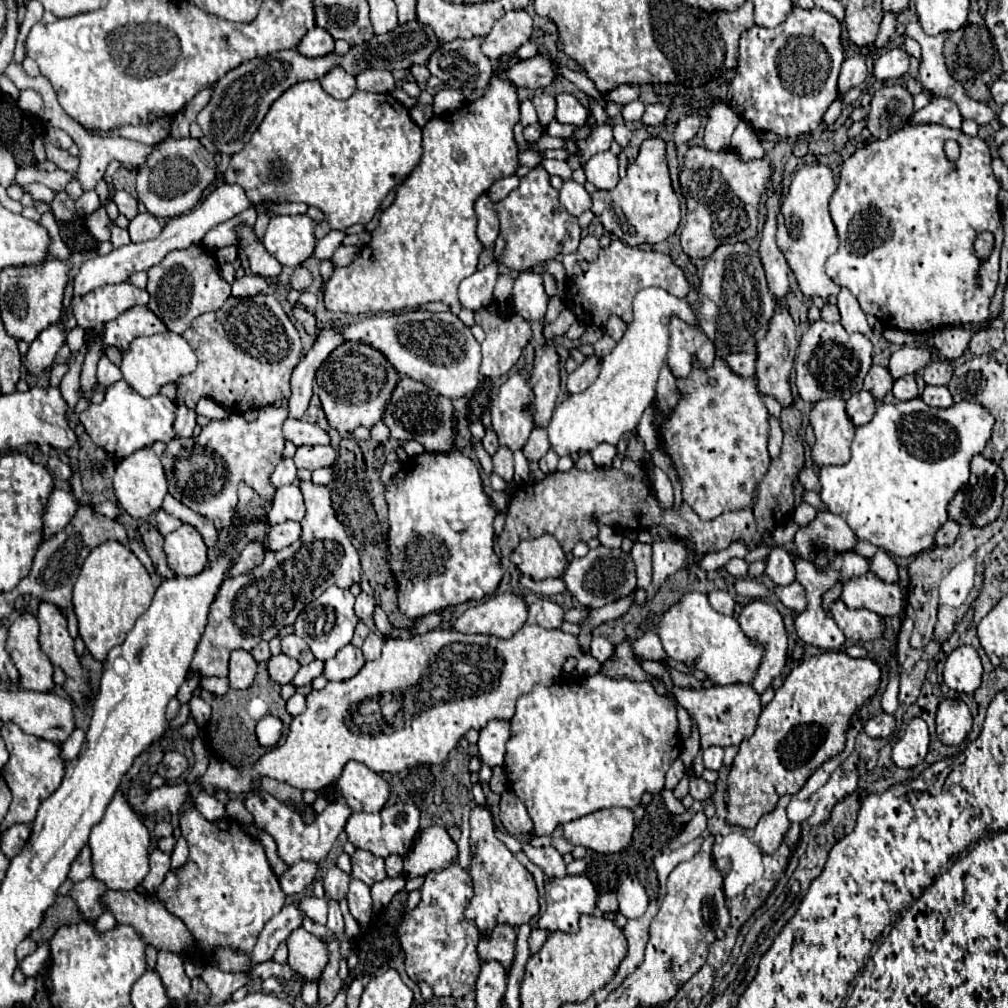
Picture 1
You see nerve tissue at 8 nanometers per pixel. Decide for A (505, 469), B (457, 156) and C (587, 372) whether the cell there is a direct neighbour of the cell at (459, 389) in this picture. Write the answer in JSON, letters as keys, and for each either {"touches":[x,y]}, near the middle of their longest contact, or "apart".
{"A":"apart","B":{"touches":[388,313]},"C":"apart"}

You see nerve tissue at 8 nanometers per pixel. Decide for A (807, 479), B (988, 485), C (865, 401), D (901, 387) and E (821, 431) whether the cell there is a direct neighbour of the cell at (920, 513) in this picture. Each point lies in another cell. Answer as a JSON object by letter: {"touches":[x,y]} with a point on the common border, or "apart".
{"A":{"touches":[819,484]},"B":{"touches":[961,486]},"C":{"touches":[871,420]},"D":{"touches":[909,398]},"E":{"touches":[850,455]}}

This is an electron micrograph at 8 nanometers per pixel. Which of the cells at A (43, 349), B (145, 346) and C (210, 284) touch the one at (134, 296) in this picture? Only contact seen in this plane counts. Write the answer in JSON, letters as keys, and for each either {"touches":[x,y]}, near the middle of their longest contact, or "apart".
{"A":{"touches":[74,316]},"B":"apart","C":{"touches":[148,296]}}

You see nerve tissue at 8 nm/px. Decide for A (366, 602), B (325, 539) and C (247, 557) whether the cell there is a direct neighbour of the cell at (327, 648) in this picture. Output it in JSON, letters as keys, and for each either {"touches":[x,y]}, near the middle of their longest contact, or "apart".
{"A":{"touches":[354,611]},"B":{"touches":[318,596]},"C":"apart"}

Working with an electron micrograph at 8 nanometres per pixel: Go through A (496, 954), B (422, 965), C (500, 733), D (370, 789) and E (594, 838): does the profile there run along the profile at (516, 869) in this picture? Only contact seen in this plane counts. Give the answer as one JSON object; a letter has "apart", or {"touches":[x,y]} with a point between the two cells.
{"A":{"touches":[498,925]},"B":{"touches":[468,905]},"C":"apart","D":"apart","E":"apart"}

